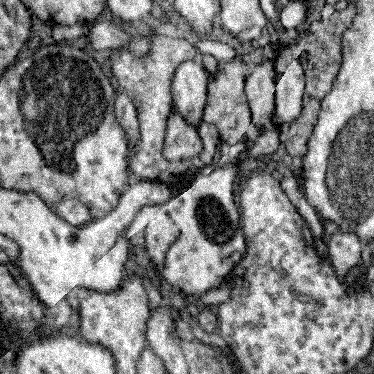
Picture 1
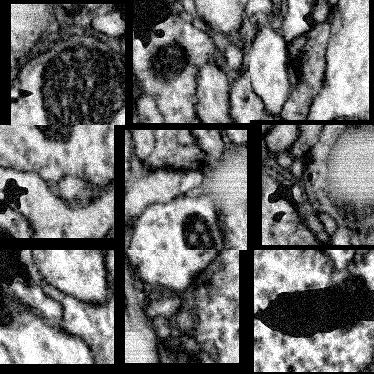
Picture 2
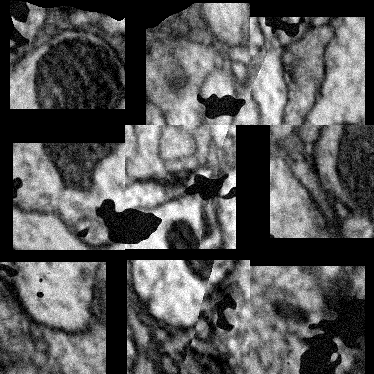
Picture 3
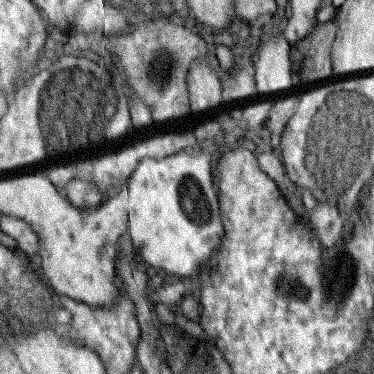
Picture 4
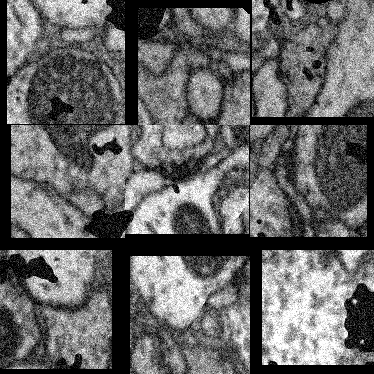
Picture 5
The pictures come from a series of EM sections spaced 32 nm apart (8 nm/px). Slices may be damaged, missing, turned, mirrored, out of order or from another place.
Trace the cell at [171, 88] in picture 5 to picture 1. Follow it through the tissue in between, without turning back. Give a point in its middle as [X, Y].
[147, 80]

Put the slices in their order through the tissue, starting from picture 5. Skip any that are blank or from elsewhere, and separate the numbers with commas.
5, 1, 3, 4, 2

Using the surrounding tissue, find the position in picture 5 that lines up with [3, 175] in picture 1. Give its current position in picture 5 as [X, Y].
[17, 166]

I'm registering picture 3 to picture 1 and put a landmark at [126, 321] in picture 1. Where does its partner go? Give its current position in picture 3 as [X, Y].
[91, 358]

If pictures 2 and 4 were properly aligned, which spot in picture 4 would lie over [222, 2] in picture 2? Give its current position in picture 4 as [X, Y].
[213, 2]

